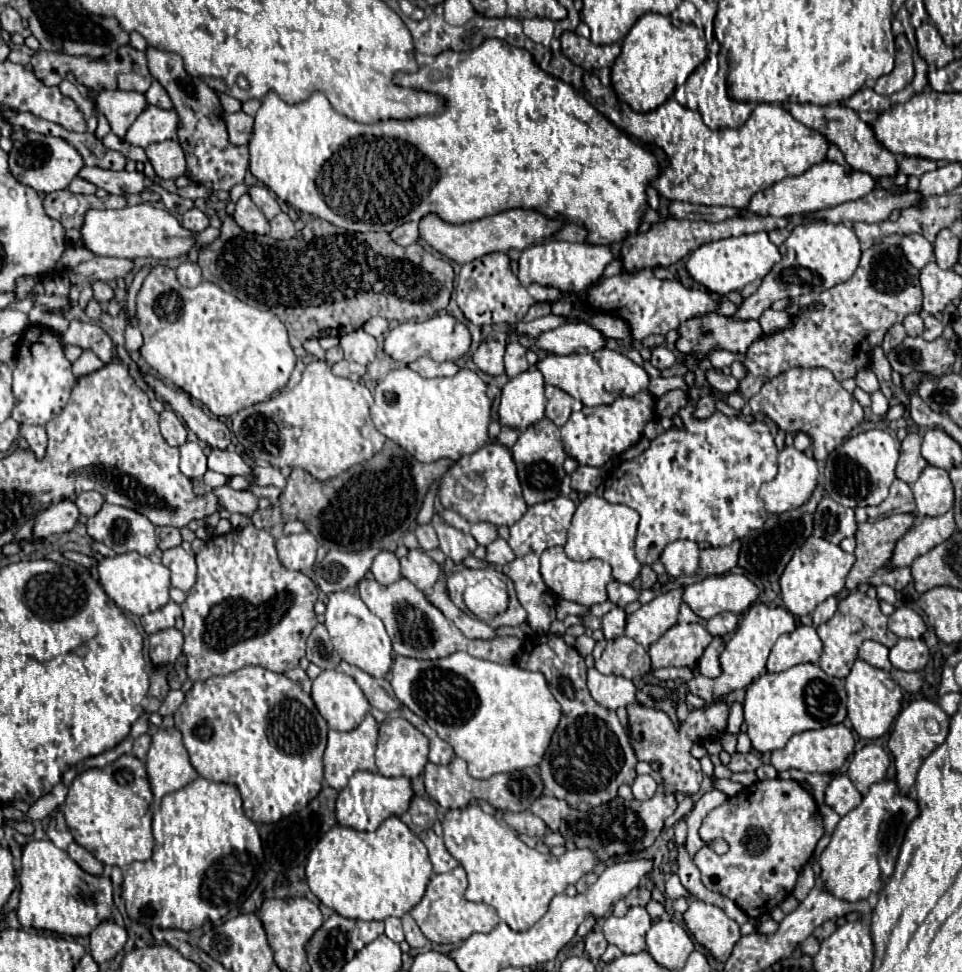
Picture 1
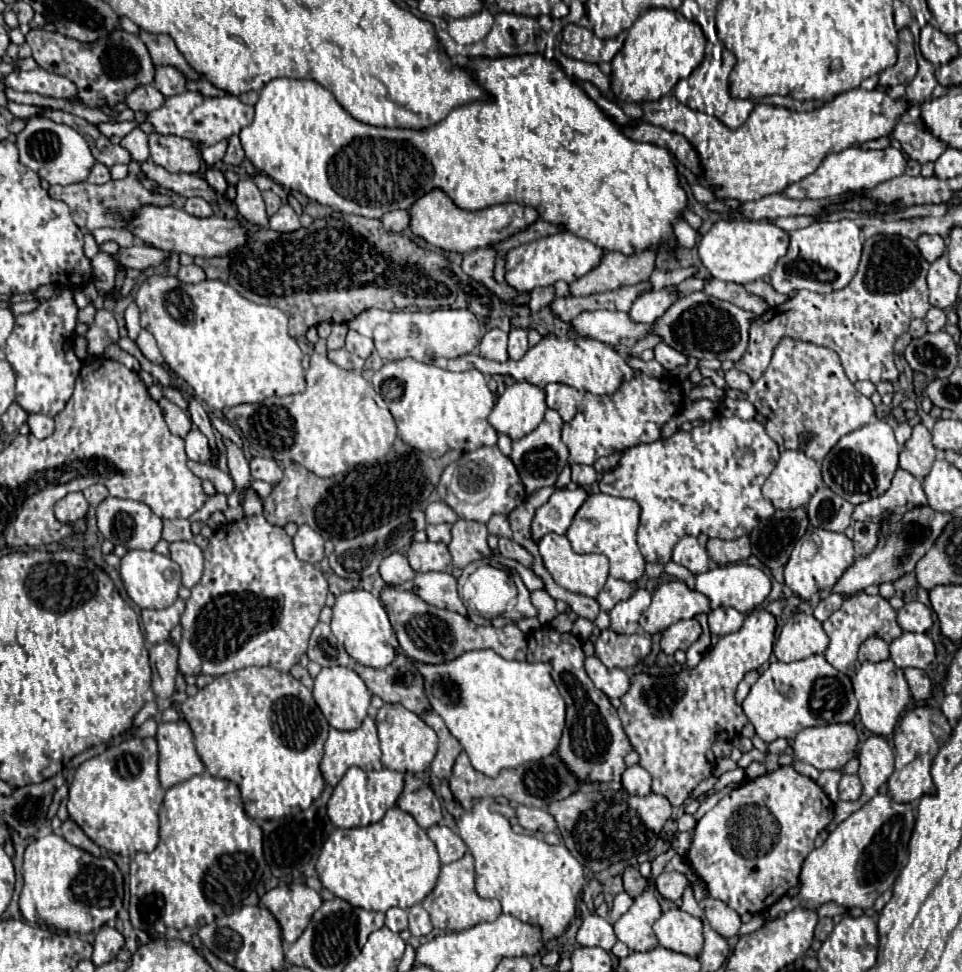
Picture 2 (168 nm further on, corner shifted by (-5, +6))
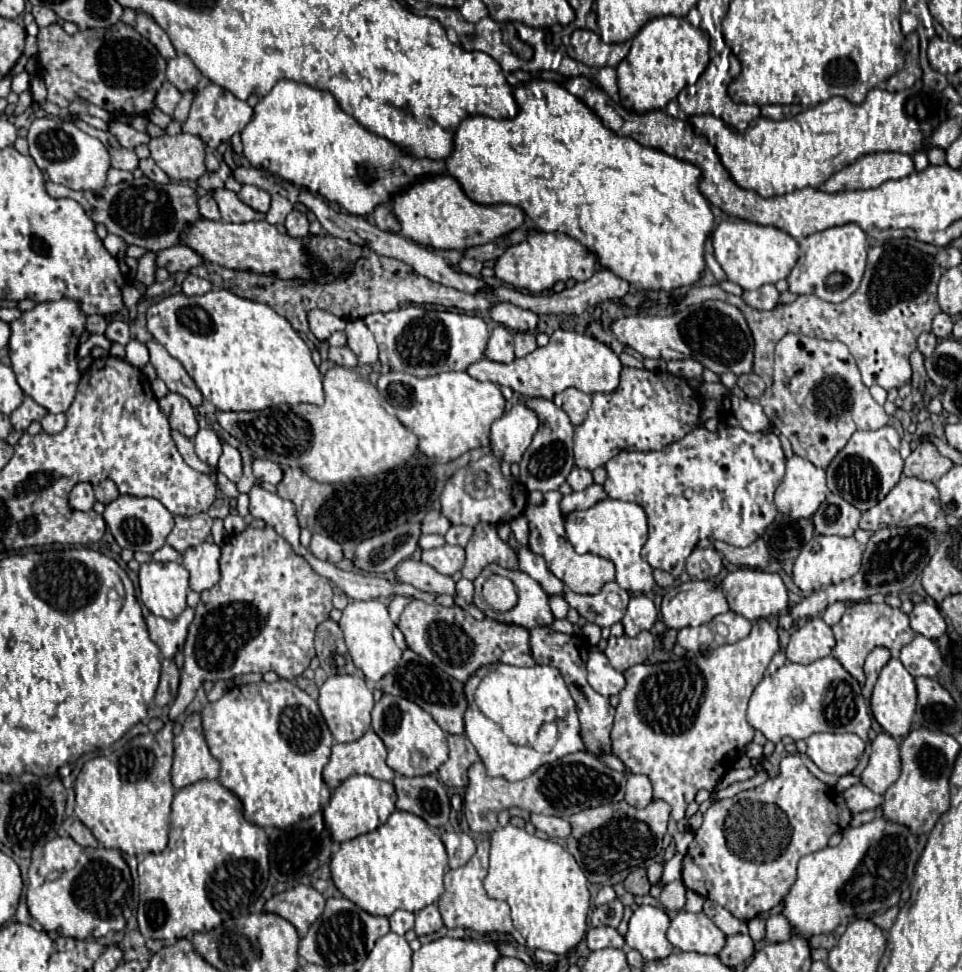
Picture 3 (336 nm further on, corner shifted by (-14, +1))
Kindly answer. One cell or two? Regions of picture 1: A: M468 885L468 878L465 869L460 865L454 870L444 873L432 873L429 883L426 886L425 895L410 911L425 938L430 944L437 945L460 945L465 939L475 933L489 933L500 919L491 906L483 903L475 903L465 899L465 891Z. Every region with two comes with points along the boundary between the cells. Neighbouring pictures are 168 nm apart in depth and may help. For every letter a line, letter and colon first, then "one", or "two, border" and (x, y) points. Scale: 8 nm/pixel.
A: one

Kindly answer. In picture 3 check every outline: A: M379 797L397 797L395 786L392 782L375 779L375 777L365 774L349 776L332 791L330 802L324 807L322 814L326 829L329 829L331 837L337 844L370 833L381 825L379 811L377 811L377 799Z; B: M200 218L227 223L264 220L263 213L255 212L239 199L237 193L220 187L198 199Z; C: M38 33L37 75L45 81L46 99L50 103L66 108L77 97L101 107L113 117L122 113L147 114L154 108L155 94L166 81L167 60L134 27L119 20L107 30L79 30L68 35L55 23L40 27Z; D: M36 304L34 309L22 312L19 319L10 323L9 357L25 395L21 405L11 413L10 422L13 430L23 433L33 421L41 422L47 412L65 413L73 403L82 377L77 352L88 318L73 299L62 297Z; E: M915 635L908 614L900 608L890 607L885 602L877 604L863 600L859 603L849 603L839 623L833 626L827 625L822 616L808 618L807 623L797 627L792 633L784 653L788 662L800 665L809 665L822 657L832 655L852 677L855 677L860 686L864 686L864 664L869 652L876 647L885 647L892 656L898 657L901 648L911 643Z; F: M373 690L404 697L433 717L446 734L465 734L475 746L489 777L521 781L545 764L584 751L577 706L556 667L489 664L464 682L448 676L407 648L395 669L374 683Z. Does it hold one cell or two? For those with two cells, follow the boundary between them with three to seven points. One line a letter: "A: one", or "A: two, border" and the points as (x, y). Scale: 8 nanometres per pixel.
A: one
B: two, border (210, 193), (218, 207), (221, 219)
C: one
D: two, border (25, 396), (30, 396), (48, 411)
E: two, border (831, 626), (831, 632), (835, 640), (831, 651), (832, 654)
F: two, border (464, 682), (462, 685), (462, 693), (465, 700), (465, 709), (463, 711), (464, 733)

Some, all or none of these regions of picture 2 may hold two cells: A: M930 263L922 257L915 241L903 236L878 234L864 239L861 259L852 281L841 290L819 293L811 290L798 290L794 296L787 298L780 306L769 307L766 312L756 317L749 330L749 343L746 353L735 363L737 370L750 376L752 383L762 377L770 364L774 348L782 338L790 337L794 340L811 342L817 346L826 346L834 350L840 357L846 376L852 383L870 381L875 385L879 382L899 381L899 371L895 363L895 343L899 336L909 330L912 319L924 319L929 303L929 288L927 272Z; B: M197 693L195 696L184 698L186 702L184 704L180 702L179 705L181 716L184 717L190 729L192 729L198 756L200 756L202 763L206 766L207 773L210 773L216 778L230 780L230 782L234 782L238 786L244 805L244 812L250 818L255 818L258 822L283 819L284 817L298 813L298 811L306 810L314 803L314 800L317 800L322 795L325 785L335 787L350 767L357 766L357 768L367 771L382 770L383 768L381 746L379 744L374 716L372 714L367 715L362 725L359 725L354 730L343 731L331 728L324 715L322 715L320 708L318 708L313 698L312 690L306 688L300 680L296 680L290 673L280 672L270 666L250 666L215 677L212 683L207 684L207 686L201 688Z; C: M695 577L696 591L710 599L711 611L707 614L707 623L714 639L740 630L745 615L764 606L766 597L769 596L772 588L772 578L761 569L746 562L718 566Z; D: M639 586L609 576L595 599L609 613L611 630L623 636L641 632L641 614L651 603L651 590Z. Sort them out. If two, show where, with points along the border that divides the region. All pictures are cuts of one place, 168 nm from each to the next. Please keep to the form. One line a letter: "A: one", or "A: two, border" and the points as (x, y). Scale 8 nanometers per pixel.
A: one
B: two, border (331, 728), (325, 739), (324, 751), (319, 761), (319, 771), (325, 784)
C: two, border (711, 610), (718, 606), (729, 606), (734, 607), (744, 615)
D: two, border (636, 586), (632, 593), (627, 598), (621, 599), (609, 613)

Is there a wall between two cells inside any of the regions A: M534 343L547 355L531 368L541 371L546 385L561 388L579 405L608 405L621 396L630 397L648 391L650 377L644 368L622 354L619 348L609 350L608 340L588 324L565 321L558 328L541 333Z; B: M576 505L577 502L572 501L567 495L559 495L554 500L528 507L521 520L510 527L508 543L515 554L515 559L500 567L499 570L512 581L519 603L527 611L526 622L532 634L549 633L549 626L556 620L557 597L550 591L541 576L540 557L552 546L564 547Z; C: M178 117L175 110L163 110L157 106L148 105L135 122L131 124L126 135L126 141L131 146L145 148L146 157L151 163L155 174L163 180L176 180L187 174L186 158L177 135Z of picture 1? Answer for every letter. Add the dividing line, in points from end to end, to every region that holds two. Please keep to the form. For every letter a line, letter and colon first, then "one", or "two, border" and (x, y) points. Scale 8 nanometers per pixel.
A: two, border (607, 345), (590, 353), (547, 354)
B: one
C: two, border (177, 139), (153, 142), (145, 148)

